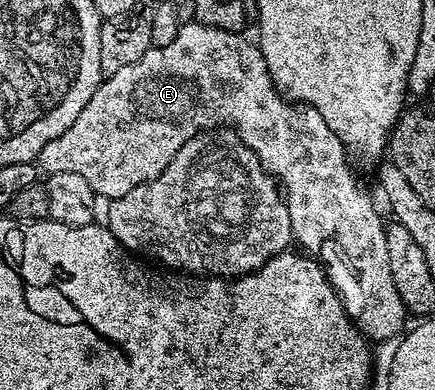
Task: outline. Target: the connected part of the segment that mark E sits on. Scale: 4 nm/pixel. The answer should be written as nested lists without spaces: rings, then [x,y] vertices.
[[[197,22],[183,24],[176,34],[176,38],[174,38],[168,46],[160,46],[159,48],[151,47],[144,54],[144,58],[140,58],[140,62],[132,62],[120,70],[109,73],[109,75],[103,79],[102,83],[98,85],[96,94],[92,94],[88,106],[84,106],[84,110],[80,110],[80,118],[76,118],[76,122],[72,122],[72,126],[68,126],[68,130],[64,130],[64,134],[60,134],[60,138],[52,138],[52,142],[48,142],[48,146],[44,146],[44,150],[40,150],[37,163],[40,165],[41,171],[49,174],[52,172],[72,170],[72,174],[81,174],[82,177],[88,181],[88,186],[92,186],[92,190],[97,195],[105,196],[107,200],[112,201],[116,198],[120,198],[124,194],[128,194],[128,190],[132,190],[136,186],[147,184],[150,180],[155,180],[168,166],[168,162],[172,162],[172,158],[176,158],[176,150],[180,150],[180,146],[184,146],[184,142],[193,140],[199,135],[198,120],[214,120],[217,116],[222,120],[231,120],[231,122],[234,123],[235,130],[238,131],[239,138],[258,155],[259,162],[267,168],[265,171],[269,173],[275,181],[278,179],[279,182],[282,183],[280,195],[282,199],[286,201],[288,222],[292,226],[294,240],[298,242],[302,239],[322,240],[327,236],[327,238],[334,243],[335,250],[346,259],[347,266],[354,271],[354,276],[358,279],[358,292],[362,295],[362,313],[356,316],[356,323],[358,327],[362,329],[363,336],[370,342],[393,340],[401,337],[404,329],[407,327],[406,320],[408,321],[408,313],[404,302],[400,298],[400,294],[396,290],[396,282],[392,282],[392,270],[388,263],[386,224],[384,220],[378,217],[378,212],[374,209],[373,198],[362,189],[361,182],[354,177],[354,172],[350,169],[350,163],[352,163],[351,157],[348,155],[346,148],[342,145],[342,140],[328,126],[328,122],[324,122],[324,118],[320,118],[320,114],[316,109],[283,96],[282,93],[275,88],[272,78],[270,77],[268,66],[262,57],[262,51],[258,48],[257,43],[255,43],[253,39],[245,40],[242,35],[243,33],[241,31],[229,32],[228,30],[216,30],[214,26],[204,26]]]

